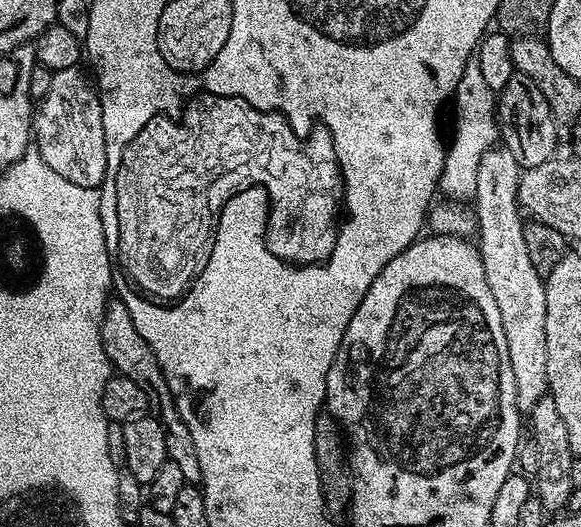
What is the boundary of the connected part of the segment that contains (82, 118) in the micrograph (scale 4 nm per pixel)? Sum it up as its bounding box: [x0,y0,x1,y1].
[32,68,106,190]

